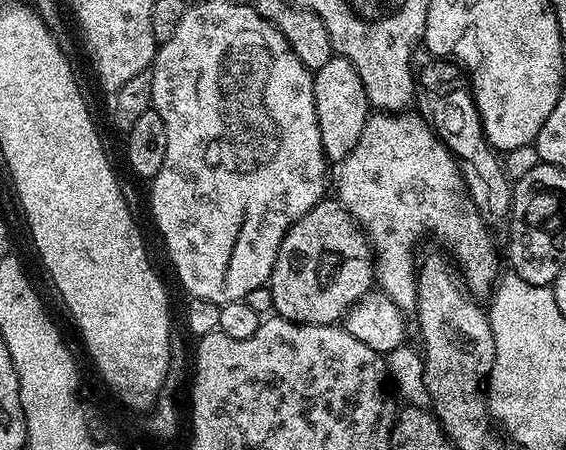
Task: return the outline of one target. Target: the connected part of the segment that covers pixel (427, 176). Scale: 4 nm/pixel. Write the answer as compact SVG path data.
M375 112L370 115L365 124L365 128L361 132L361 140L357 140L357 148L353 148L353 152L349 152L349 156L345 156L345 160L338 163L337 170L339 175L334 175L333 186L339 189L337 193L337 201L351 213L352 218L359 223L360 230L367 235L373 257L375 260L375 282L378 289L382 293L387 294L393 300L393 304L397 304L404 312L411 312L416 309L415 305L415 279L417 277L417 257L415 258L415 245L426 236L427 233L436 234L445 245L446 249L453 255L454 261L457 263L458 269L461 271L464 282L467 283L468 290L476 296L490 295L493 287L500 277L501 269L499 270L499 258L495 255L495 242L487 225L481 220L479 210L471 203L471 199L467 194L467 187L463 184L463 171L455 157L438 138L435 137L434 130L427 125L426 121L418 113L415 112Z

